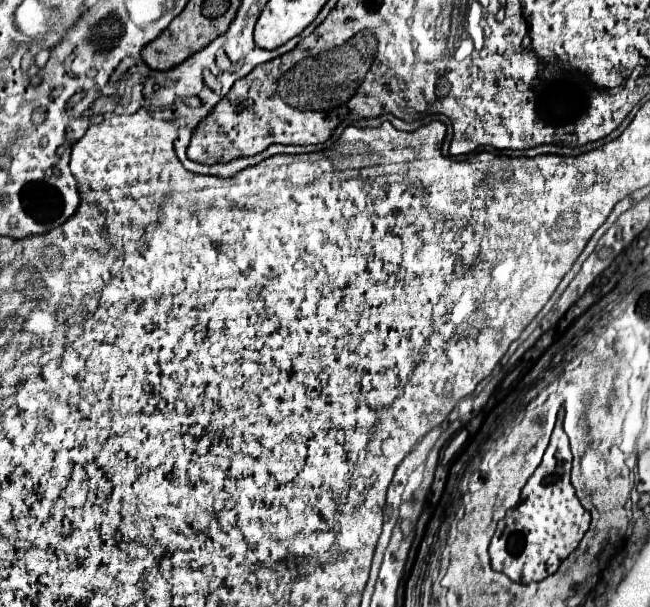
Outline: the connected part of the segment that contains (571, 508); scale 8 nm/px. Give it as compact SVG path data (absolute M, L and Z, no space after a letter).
M555 426L543 462L529 478L527 486L521 490L517 506L507 510L505 518L497 524L497 530L489 546L493 570L503 572L505 576L519 584L539 582L553 574L559 568L559 564L577 548L579 540L589 528L591 514L577 500L575 490L569 482L569 472L571 472L569 440L563 428Z

